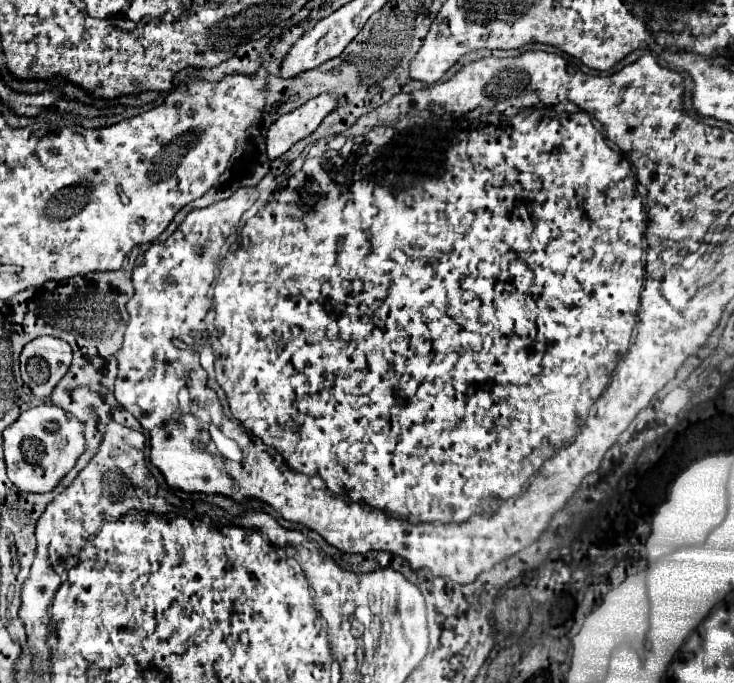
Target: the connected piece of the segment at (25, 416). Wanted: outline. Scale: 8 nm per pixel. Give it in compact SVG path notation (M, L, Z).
M42 404L20 414L20 418L4 430L6 474L16 488L32 494L52 492L58 482L74 468L84 452L82 424L54 404Z

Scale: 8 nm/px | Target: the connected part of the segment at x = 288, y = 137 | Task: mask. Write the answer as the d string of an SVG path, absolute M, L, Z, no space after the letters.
M322 94L316 96L314 100L308 100L294 112L280 116L268 128L268 136L266 136L268 158L270 160L280 158L298 140L310 136L320 126L320 122L334 110L334 106L336 106L336 98L330 94Z

